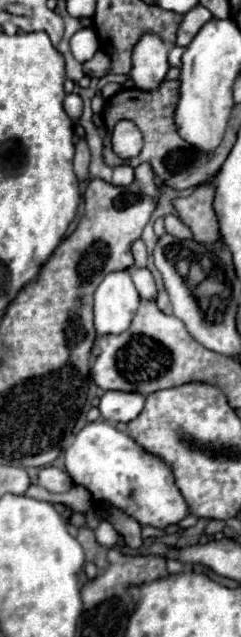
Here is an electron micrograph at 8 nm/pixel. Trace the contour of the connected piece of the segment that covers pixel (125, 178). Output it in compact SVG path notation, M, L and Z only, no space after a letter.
M119 166L113 170L113 184L115 186L129 186L135 180L135 170L131 166Z

